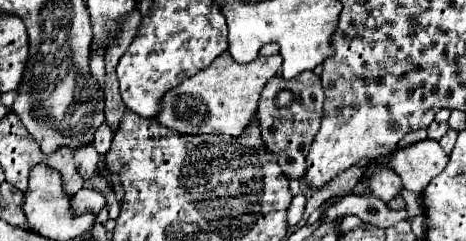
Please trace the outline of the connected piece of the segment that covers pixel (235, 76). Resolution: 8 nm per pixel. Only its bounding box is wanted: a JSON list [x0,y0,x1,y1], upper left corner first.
[155,51,281,137]

